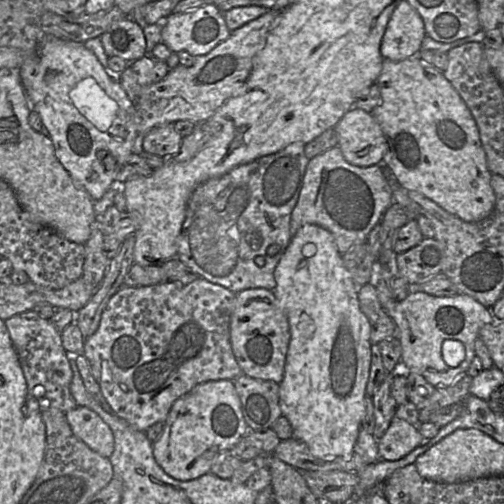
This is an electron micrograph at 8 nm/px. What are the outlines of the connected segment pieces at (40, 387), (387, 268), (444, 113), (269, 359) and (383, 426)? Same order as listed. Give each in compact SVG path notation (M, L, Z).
M36 310L17 314L4 321L17 353L28 393L45 409L58 409L64 414L77 407L70 391L73 372L62 345L61 334Z
M395 259L392 264L382 265L376 292L381 306L396 326L396 338L401 344L401 362L409 372L421 375L435 388L452 385L459 377L466 374L475 355L475 341L479 331L486 324L491 324L495 317L491 309L484 307L475 299L457 294L451 297L435 297L425 293L410 293L404 301L394 300L391 291L391 281L395 275Z
M420 58L399 62L383 60L376 84L381 93L381 102L370 114L384 133L387 151L383 165L397 184L424 195L465 222L479 222L487 218L495 207L495 194L479 131L469 109L443 73Z
M251 288L236 293L230 321L230 342L244 375L277 384L283 380L290 329L286 314L270 290Z
M387 374L387 377L372 397L373 415L375 420L373 437L377 441L379 441L386 433L395 417L396 408L398 407L391 395L392 382L392 375Z

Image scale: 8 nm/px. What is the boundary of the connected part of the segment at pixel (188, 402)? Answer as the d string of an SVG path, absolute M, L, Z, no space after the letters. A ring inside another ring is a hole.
M208 381L196 385L174 402L161 437L152 445L153 455L172 478L194 480L209 473L215 458L229 452L247 433L248 427L234 381Z

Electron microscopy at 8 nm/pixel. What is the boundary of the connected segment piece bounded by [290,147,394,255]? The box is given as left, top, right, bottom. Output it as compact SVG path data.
M334 147L309 160L299 198L291 214L290 233L293 236L305 224L320 226L331 233L338 252L343 255L353 246L366 242L392 203L393 191L380 165L365 168L353 166L345 160L340 148Z

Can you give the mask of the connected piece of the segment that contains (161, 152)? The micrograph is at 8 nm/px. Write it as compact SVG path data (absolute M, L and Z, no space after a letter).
M174 124L158 126L143 137L143 152L169 159L181 148L183 138L175 130Z

